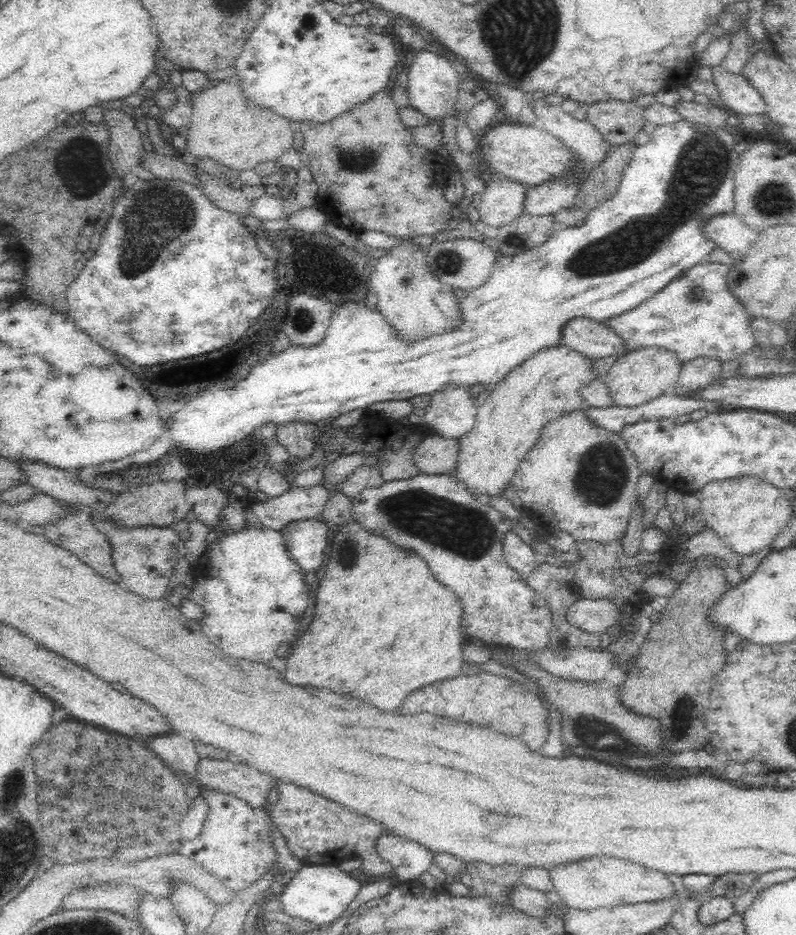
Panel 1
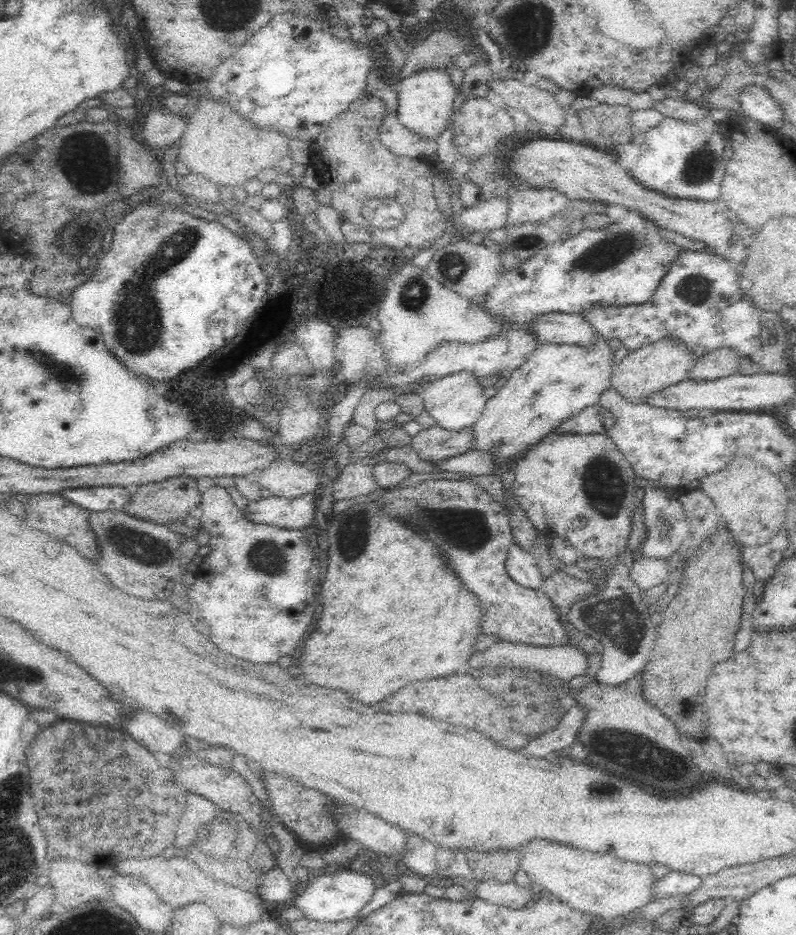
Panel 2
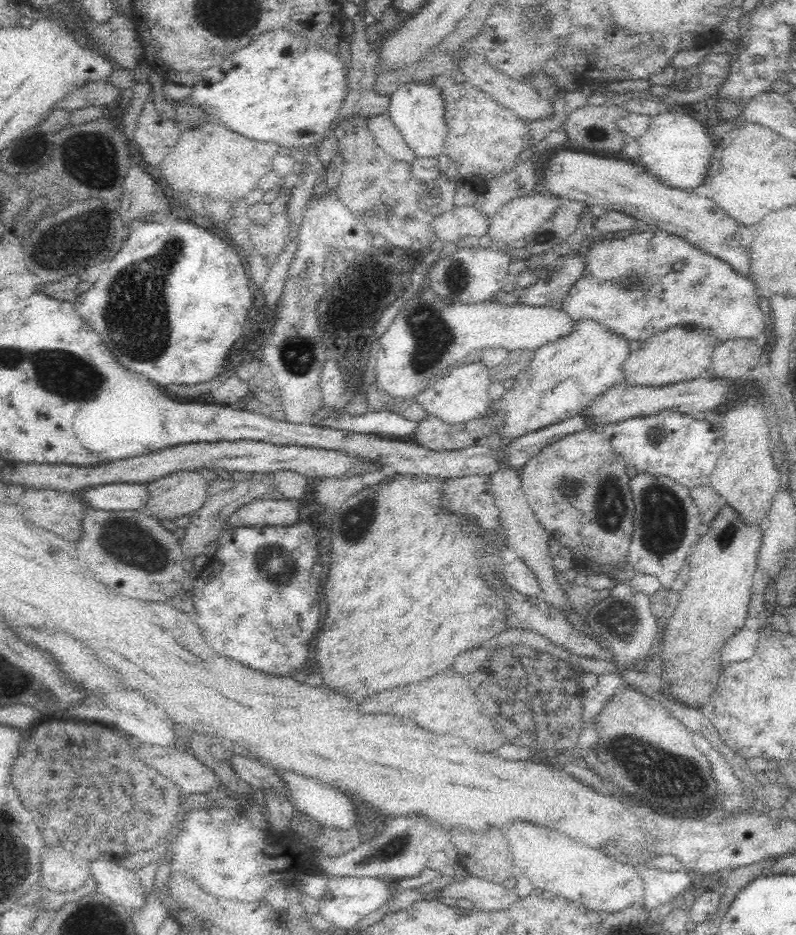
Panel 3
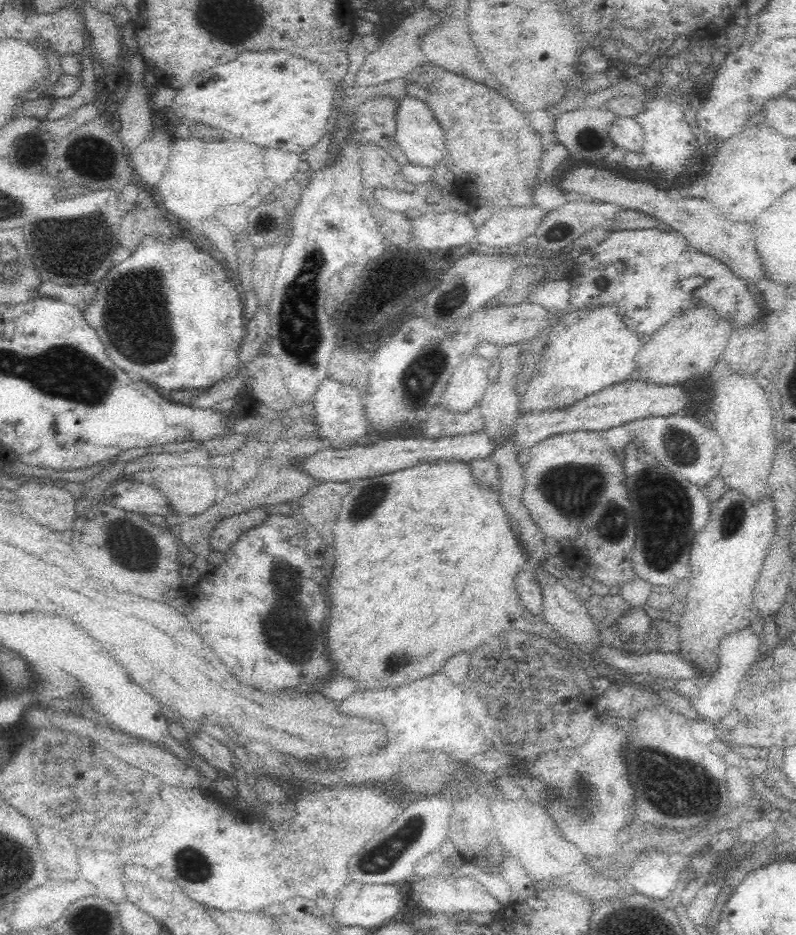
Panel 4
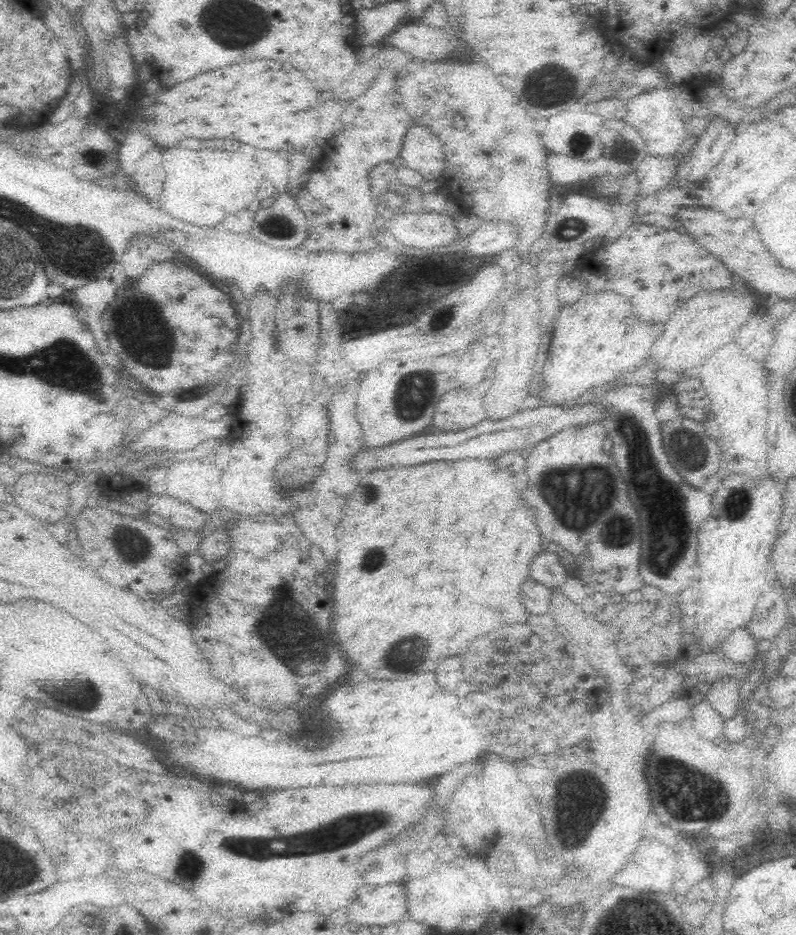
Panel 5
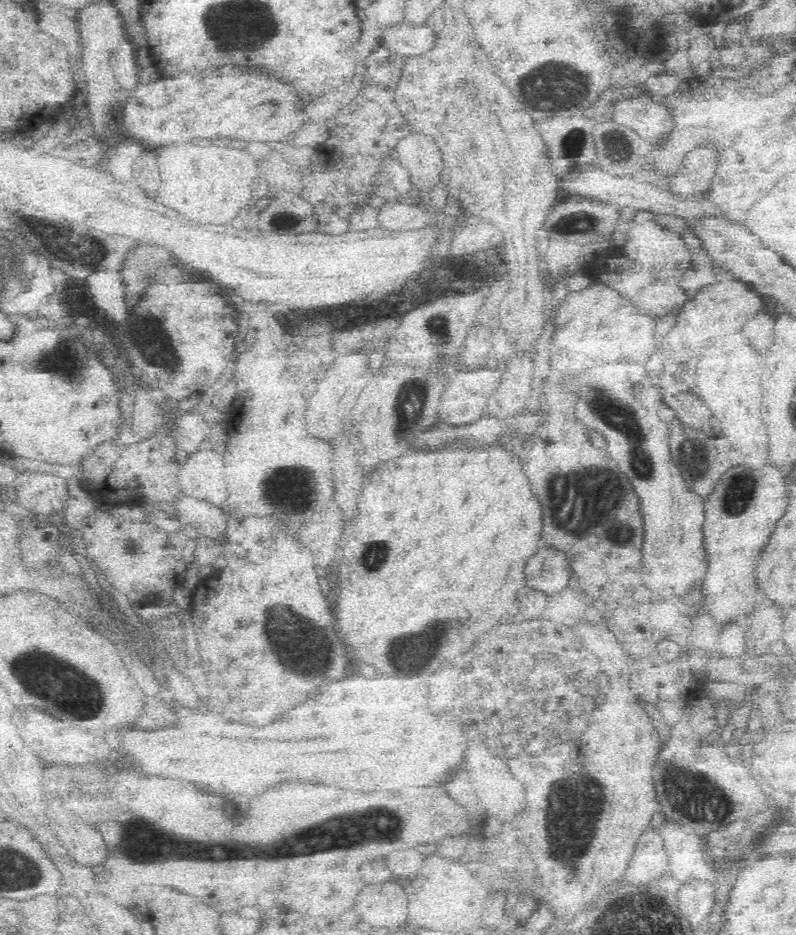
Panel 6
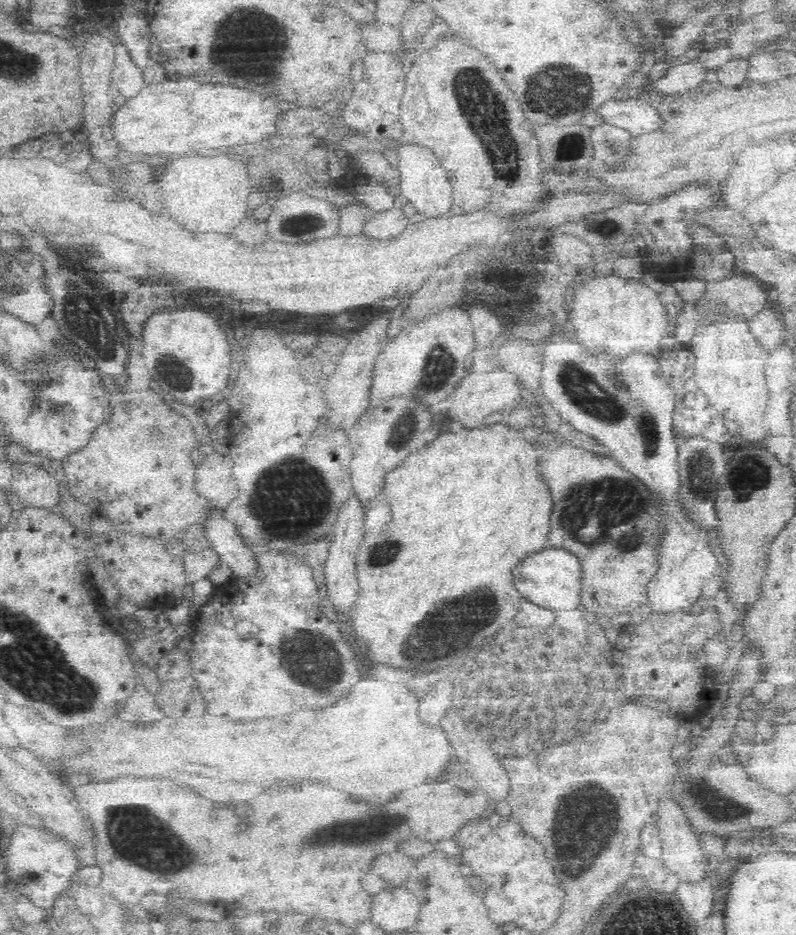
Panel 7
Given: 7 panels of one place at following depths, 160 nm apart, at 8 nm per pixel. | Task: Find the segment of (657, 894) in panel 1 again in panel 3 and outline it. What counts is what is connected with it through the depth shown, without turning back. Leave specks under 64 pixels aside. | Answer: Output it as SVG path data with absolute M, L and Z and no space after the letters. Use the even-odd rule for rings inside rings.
M514 822L506 828L506 836L514 864L522 874L530 874L530 880L536 888L550 890L592 910L606 912L624 910L644 894L644 884L636 868L622 866L602 852L582 844L580 840L570 840L562 832L548 830L532 822Z

